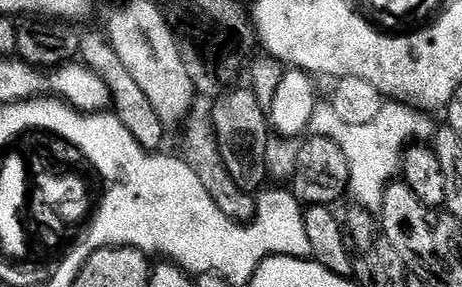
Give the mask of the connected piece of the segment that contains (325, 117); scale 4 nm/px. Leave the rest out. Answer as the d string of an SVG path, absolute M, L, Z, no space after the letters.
M389 102L382 106L379 117L367 125L347 125L339 121L328 105L318 106L309 121L313 135L322 135L343 149L349 170L348 194L353 194L357 198L356 202L366 209L380 208L382 193L396 176L393 174L398 174L406 147L416 140L415 137L421 136L428 125L428 119L421 117L415 110Z

